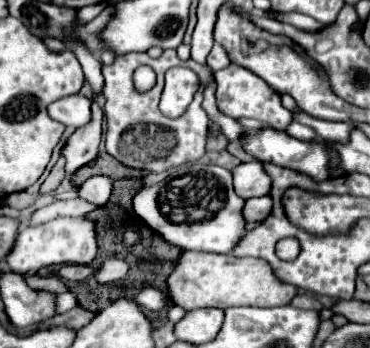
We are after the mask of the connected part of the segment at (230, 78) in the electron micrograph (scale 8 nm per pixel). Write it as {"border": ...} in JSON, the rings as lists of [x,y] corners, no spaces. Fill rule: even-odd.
{"border":[[[230,63],[230,67],[216,71],[216,83],[218,83],[218,91],[216,91],[216,101],[218,101],[218,109],[230,117],[254,117],[258,121],[264,121],[270,127],[276,129],[286,129],[292,123],[292,113],[282,105],[280,95],[270,89],[270,85],[260,79],[258,75],[254,75],[252,71]]]}

